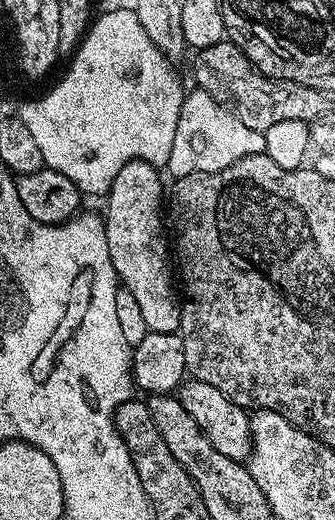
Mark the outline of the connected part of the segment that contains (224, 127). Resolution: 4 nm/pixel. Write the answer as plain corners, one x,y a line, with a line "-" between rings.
201,90
189,91
178,114
178,130
174,130
174,146
170,146
170,158
166,171
172,178
199,172
217,172
234,166
238,158
264,152
264,133
244,126
235,113

